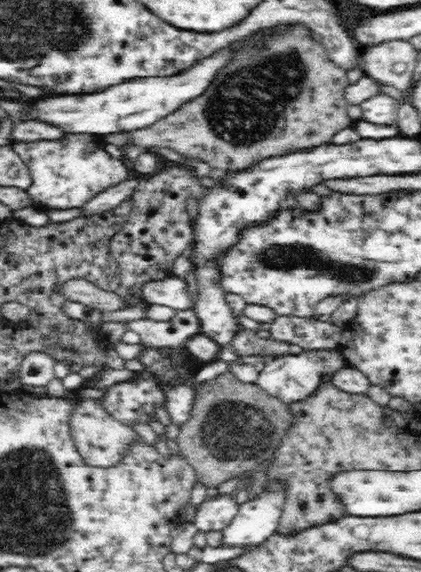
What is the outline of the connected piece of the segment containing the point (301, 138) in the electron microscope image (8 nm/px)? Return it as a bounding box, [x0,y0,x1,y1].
[128,23,355,172]

